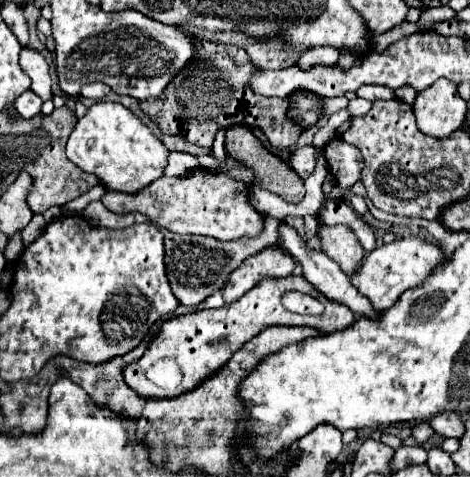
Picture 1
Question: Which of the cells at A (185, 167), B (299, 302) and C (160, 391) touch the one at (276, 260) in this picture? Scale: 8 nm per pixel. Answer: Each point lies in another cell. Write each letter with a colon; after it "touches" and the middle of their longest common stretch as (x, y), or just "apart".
A: apart
B: apart
C: touches (257, 284)

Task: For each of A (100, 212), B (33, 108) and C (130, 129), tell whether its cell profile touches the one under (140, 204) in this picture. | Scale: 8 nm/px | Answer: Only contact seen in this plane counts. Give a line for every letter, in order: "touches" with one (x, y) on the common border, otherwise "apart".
A: touches (112, 211)
B: apart
C: touches (134, 193)

